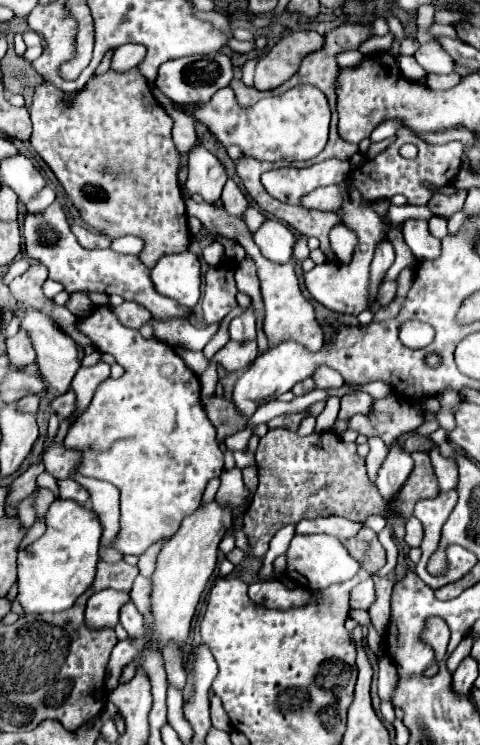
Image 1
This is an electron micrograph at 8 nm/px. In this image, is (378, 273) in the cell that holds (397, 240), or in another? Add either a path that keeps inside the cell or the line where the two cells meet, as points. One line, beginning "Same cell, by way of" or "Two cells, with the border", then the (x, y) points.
Two cells, with the border (384, 281), (384, 278), (387, 276), (387, 271), (390, 269), (390, 266), (394, 263), (395, 260), (395, 250), (393, 244), (389, 240)

